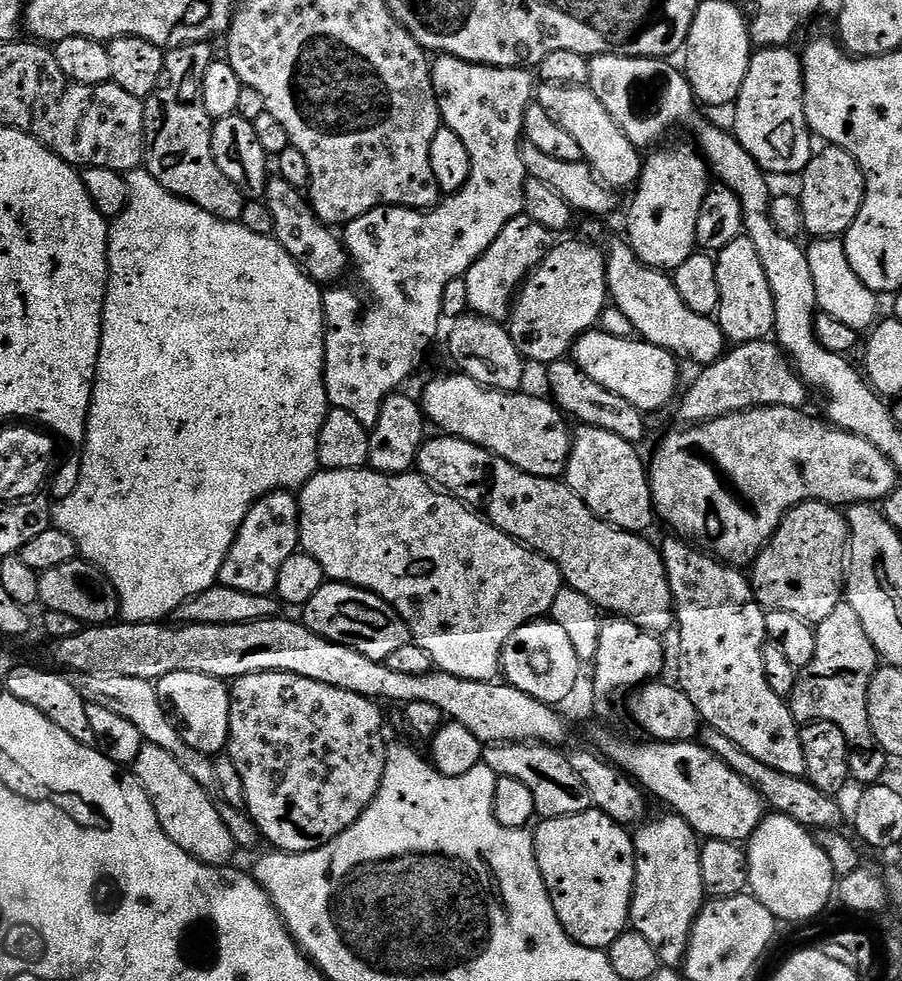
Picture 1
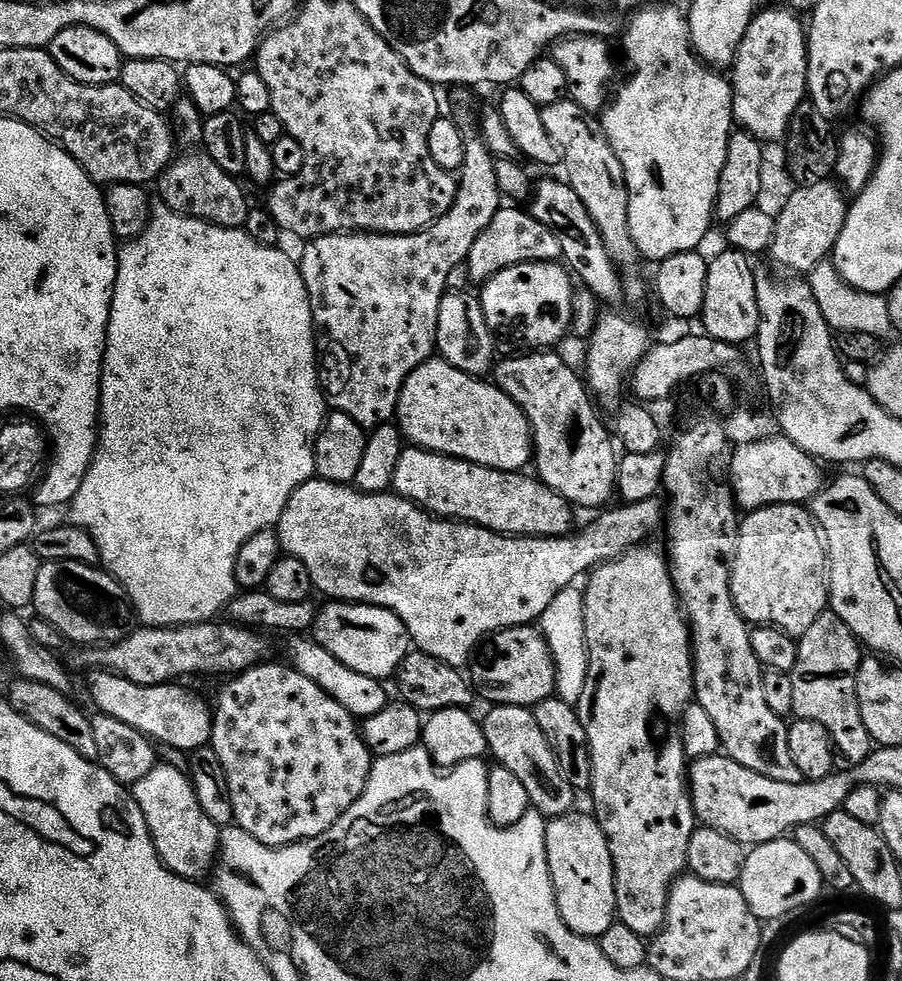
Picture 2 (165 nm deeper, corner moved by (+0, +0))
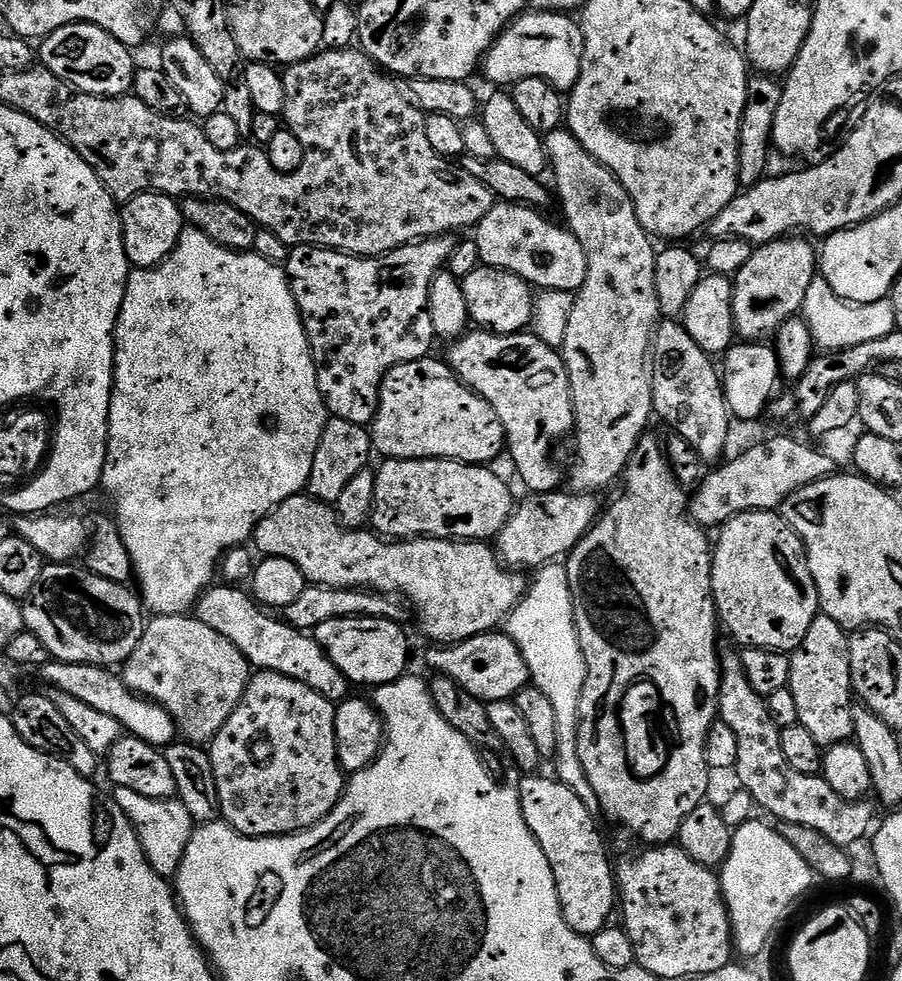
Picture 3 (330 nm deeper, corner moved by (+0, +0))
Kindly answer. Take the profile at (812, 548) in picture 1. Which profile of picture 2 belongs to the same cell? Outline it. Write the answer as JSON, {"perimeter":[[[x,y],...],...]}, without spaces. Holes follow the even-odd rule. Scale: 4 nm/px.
{"perimeter":[[[769,504],[763,508],[757,508],[755,510],[749,511],[749,516],[746,515],[741,519],[740,526],[738,529],[738,535],[736,538],[736,550],[730,561],[730,567],[732,569],[732,597],[736,603],[736,608],[744,615],[745,620],[748,621],[749,625],[752,626],[771,626],[773,628],[780,628],[783,632],[789,634],[803,634],[806,630],[810,630],[810,626],[814,626],[814,622],[819,616],[825,615],[826,609],[829,607],[830,601],[828,599],[828,565],[826,563],[826,545],[822,539],[821,533],[818,531],[816,522],[812,518],[811,511],[807,507],[798,504]]]}

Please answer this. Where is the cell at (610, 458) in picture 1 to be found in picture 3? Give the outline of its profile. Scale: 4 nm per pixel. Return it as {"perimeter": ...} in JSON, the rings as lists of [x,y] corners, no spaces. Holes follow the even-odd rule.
{"perimeter":[[[469,330],[451,345],[446,355],[446,363],[454,375],[472,392],[480,395],[498,414],[498,422],[504,427],[507,455],[512,455],[512,464],[520,475],[522,483],[529,493],[555,492],[565,483],[566,468],[552,457],[552,448],[556,448],[564,439],[573,435],[576,415],[570,394],[570,378],[566,374],[563,355],[532,332],[514,335],[498,335],[487,330]]]}

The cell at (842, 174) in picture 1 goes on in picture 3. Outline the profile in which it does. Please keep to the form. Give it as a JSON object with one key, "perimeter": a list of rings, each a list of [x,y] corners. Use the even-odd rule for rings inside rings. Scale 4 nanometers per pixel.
{"perimeter":[[[796,234],[787,238],[771,240],[769,244],[761,244],[753,251],[750,262],[738,270],[732,280],[732,305],[734,306],[734,326],[736,336],[744,342],[760,342],[771,337],[785,324],[787,320],[793,319],[803,309],[806,302],[806,290],[810,290],[810,282],[818,274],[818,252],[813,241],[799,240]]]}

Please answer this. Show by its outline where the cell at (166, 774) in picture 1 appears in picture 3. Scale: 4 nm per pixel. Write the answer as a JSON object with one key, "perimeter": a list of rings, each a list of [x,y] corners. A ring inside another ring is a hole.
{"perimeter":[[[116,788],[114,799],[116,805],[126,814],[126,818],[130,818],[130,822],[138,834],[138,842],[142,842],[142,850],[152,869],[165,878],[175,877],[194,831],[190,810],[186,810],[186,806],[182,806],[182,802],[178,798],[155,800],[145,798],[142,794],[125,788]]]}

